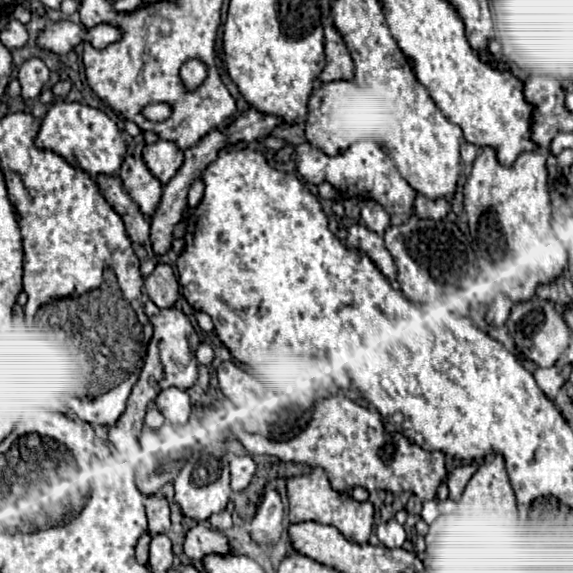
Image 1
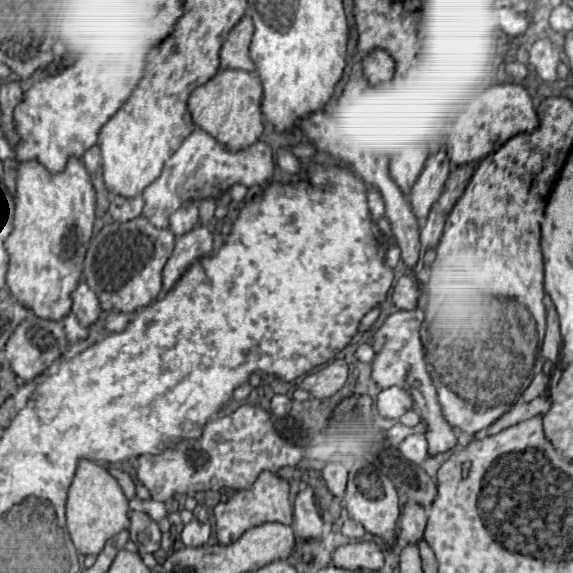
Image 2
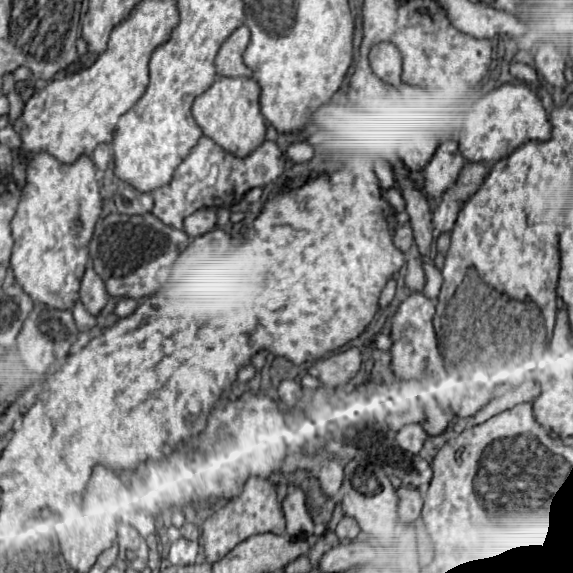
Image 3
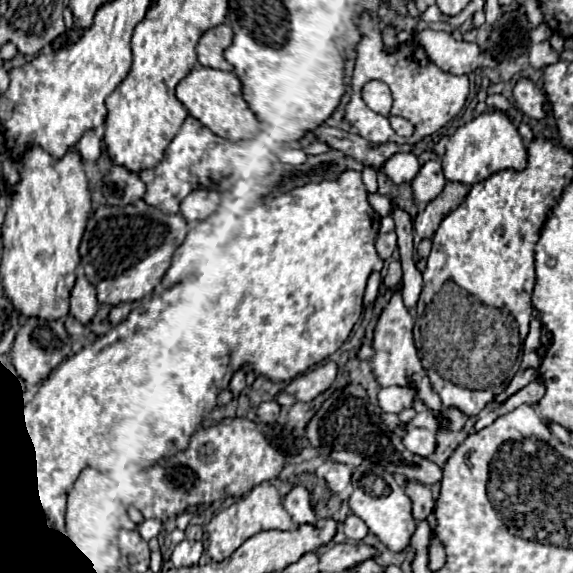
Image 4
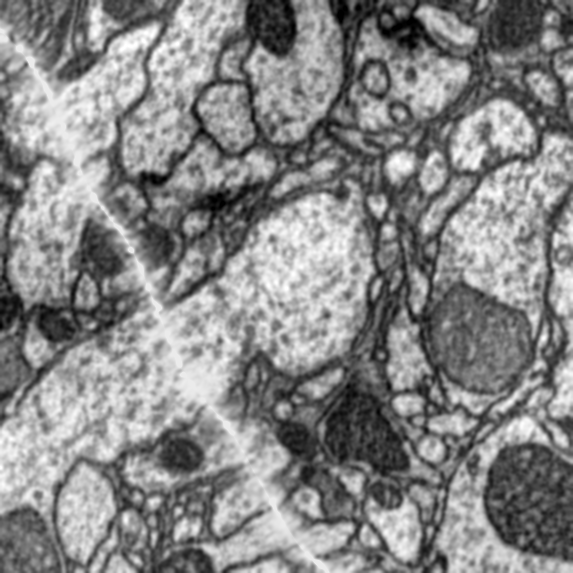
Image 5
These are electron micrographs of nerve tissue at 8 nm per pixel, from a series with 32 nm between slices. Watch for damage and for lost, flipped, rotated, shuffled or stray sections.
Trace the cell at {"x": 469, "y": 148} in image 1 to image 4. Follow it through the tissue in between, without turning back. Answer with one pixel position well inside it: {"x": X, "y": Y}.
{"x": 89, "y": 145}

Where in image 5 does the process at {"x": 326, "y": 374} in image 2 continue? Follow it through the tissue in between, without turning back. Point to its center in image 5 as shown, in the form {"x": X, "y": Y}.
{"x": 314, "y": 389}

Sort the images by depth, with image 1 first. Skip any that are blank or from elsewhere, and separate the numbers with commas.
1, 2, 3, 4, 5

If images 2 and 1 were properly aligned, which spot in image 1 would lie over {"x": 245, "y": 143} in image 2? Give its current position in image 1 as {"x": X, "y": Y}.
{"x": 322, "y": 146}

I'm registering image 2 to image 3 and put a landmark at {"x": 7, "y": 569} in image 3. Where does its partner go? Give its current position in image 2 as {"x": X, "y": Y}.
{"x": 15, "y": 556}

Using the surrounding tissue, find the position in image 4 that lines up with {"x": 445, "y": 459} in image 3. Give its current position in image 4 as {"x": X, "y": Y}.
{"x": 454, "y": 462}

